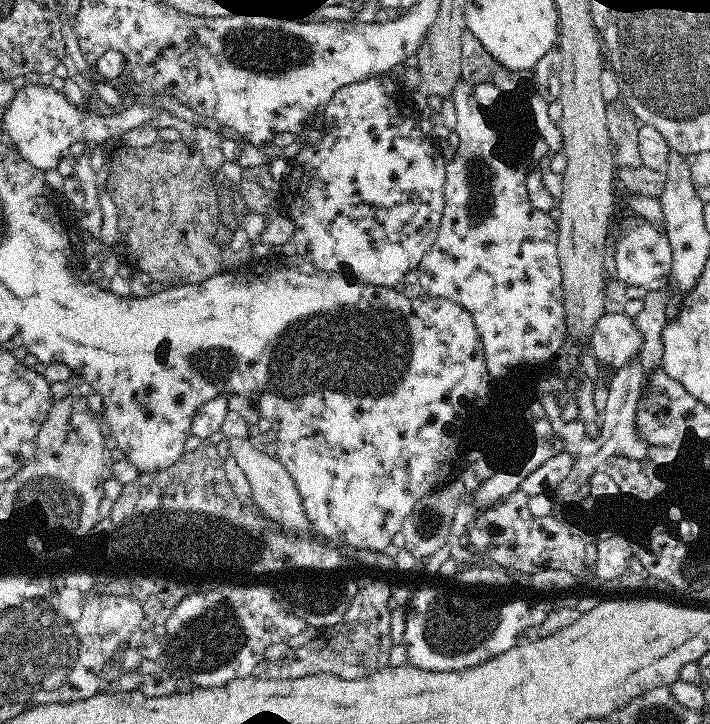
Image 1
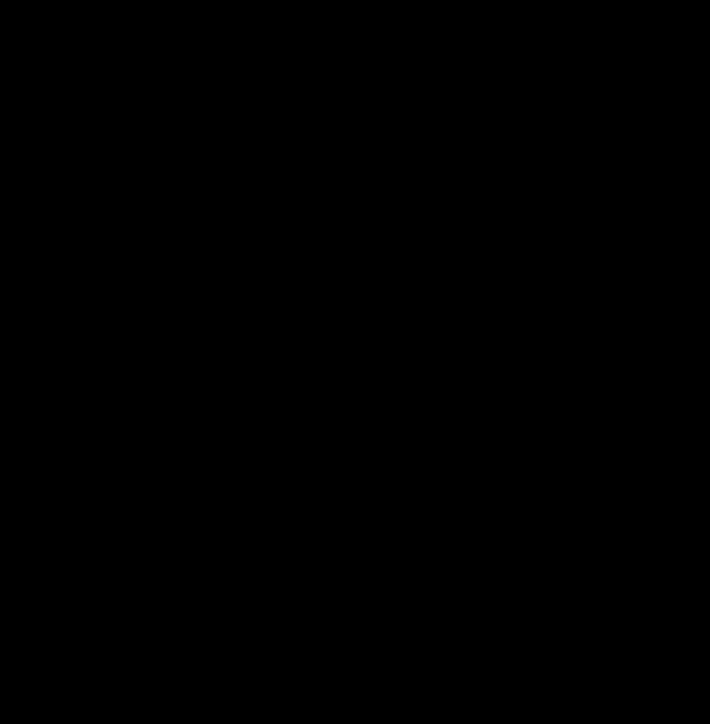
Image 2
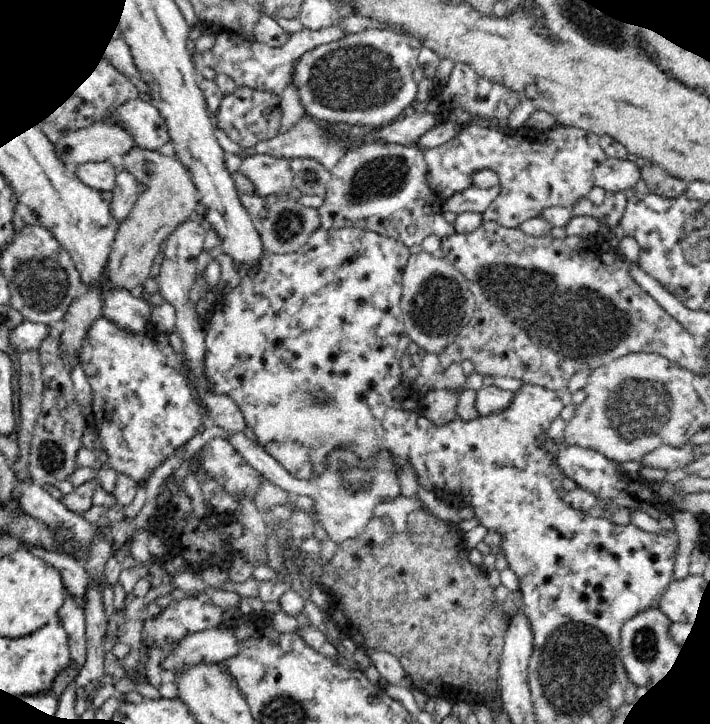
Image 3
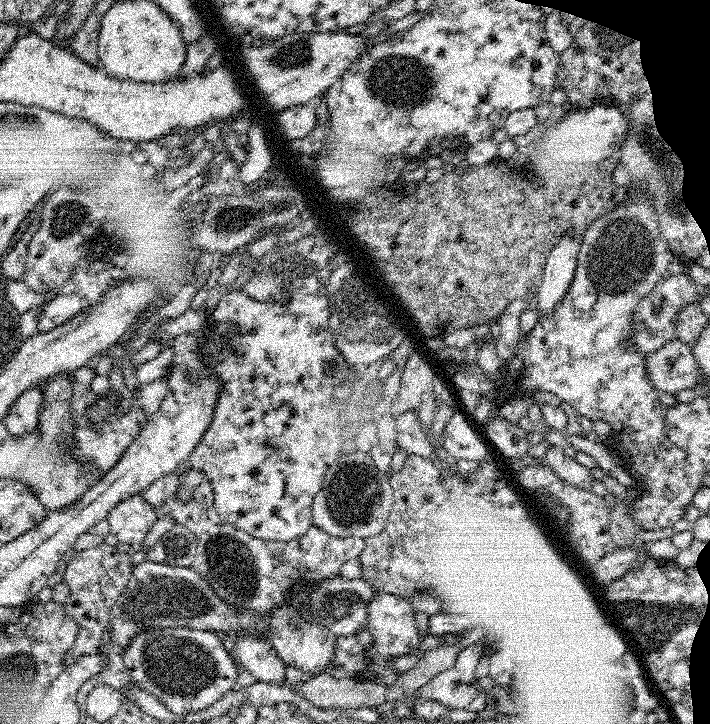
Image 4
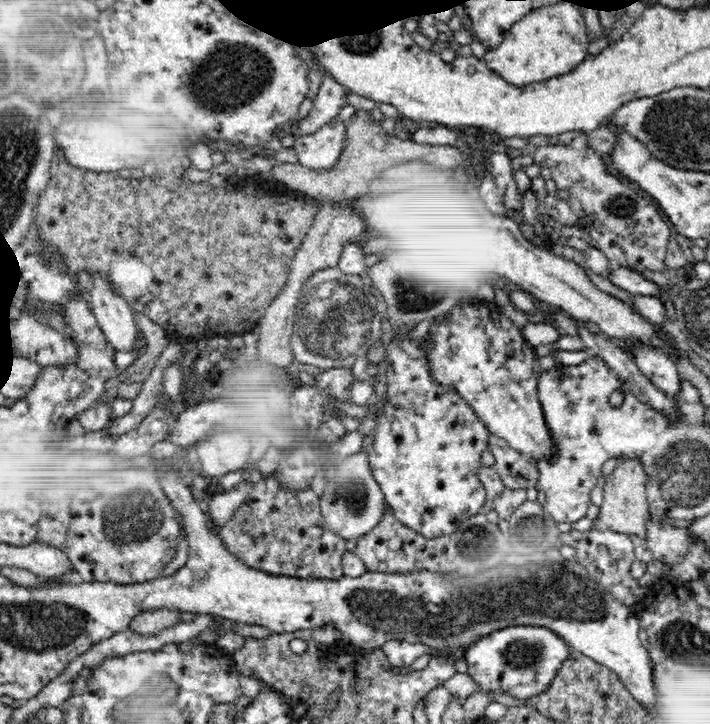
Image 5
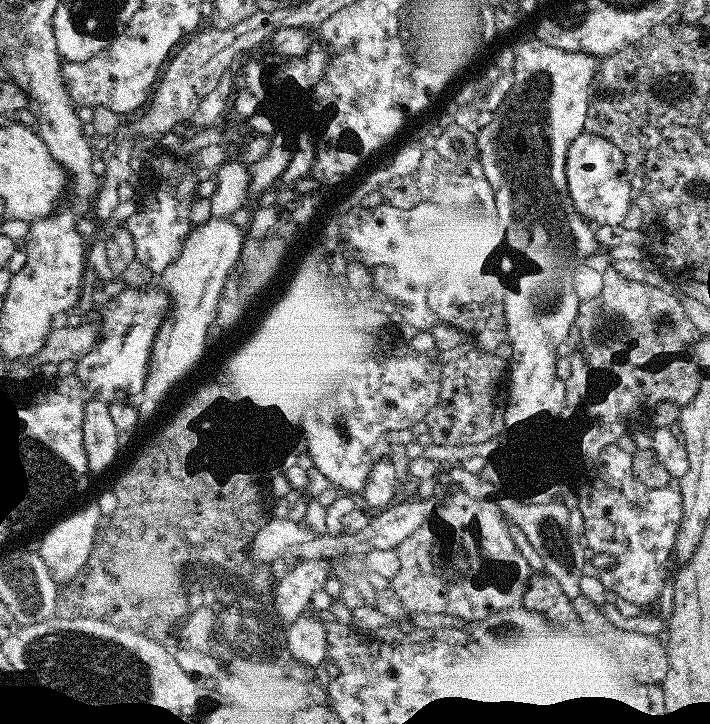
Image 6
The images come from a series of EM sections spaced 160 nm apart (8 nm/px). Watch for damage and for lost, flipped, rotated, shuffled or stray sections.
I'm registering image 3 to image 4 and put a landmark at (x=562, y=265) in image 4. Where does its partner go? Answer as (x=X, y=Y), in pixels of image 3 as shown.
(x=530, y=631)

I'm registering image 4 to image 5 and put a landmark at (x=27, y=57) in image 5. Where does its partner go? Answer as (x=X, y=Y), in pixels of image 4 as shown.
(x=629, y=49)

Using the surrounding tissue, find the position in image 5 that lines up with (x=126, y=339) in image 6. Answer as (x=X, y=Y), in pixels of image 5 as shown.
(x=370, y=163)

